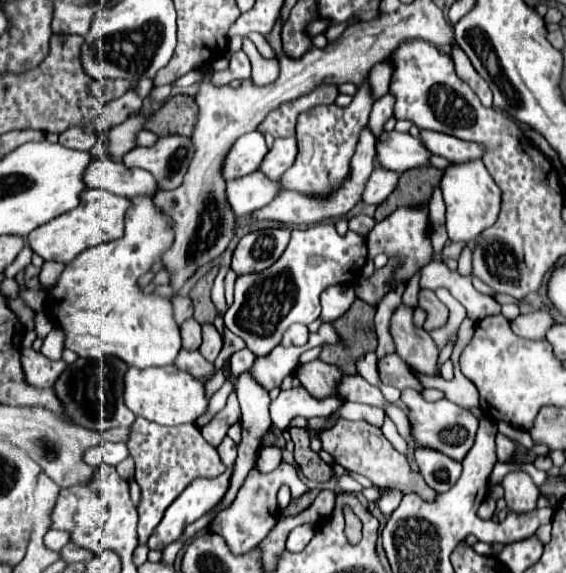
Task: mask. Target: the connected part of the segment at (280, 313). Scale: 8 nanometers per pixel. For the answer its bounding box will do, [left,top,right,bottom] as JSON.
[225,224,367,356]

